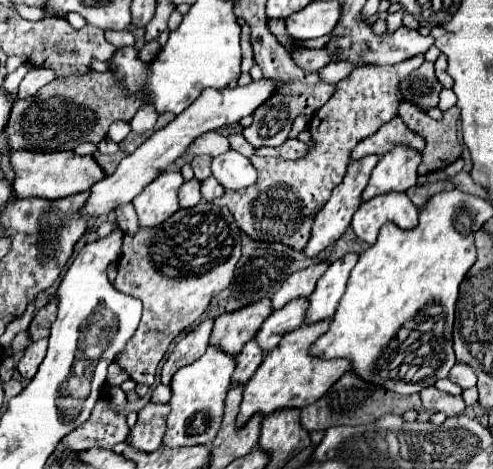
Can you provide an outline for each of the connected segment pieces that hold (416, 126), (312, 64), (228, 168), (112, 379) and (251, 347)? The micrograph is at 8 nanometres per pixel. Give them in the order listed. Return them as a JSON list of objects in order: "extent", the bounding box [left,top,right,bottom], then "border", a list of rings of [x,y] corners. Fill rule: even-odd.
[{"extent":[399,102,463,176],"border":[[[403,102],[403,106],[399,106],[399,116],[409,130],[425,138],[425,150],[421,150],[421,164],[417,168],[421,176],[435,170],[445,170],[461,156],[463,146],[457,140],[457,106],[447,110],[443,114],[443,120],[437,122],[425,112],[421,112],[415,104]]]},{"extent":[293,48,333,72],"border":[[[303,48],[303,50],[297,50],[297,52],[293,54],[293,60],[299,64],[299,68],[317,72],[317,70],[321,70],[321,68],[325,68],[327,64],[333,62],[333,52],[325,52],[325,48],[321,48],[321,50]]]},{"extent":[211,150,257,190],"border":[[[235,150],[215,156],[211,162],[211,170],[213,170],[213,176],[227,190],[241,190],[255,184],[257,180],[257,172],[251,166],[249,158],[245,158],[243,154],[237,154]]]},{"extent":[109,362,129,386],"border":[[[113,362],[113,364],[109,366],[109,386],[119,386],[119,384],[125,382],[125,380],[129,380],[129,376]]]},{"extent":[231,340,263,388],"border":[[[255,340],[247,342],[247,344],[243,346],[241,354],[237,356],[237,370],[233,372],[233,384],[231,384],[231,388],[233,388],[235,384],[245,384],[245,382],[255,374],[255,370],[257,370],[259,364],[261,364],[261,360],[263,360],[263,352],[261,352],[261,348],[257,346],[257,342],[255,342]]]}]

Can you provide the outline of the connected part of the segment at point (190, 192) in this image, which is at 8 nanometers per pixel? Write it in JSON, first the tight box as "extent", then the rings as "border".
{"extent":[179,180,201,208],"border":[[[189,180],[179,188],[179,204],[181,208],[193,208],[201,202],[201,192],[199,192],[199,182]]]}

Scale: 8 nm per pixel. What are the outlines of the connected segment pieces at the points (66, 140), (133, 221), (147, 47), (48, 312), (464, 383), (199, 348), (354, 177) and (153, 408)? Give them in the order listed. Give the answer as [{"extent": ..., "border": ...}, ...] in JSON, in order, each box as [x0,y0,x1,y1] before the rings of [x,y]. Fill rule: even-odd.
[{"extent":[7,72,141,152],"border":[[[87,72],[83,76],[69,76],[69,78],[57,78],[51,84],[43,86],[35,96],[29,96],[25,100],[15,100],[7,124],[7,136],[11,142],[11,150],[31,150],[31,152],[55,152],[55,150],[73,150],[81,142],[93,142],[99,144],[107,136],[107,128],[117,122],[125,120],[131,122],[135,112],[141,106],[141,96],[133,92],[125,92],[125,88],[119,84],[119,80],[111,74],[99,74],[99,72]]]},{"extent":[115,204,139,236],"border":[[[119,204],[115,208],[115,218],[117,218],[117,224],[121,226],[121,230],[129,236],[133,236],[139,228],[137,224],[137,214],[135,214],[135,208],[131,204]]]},{"extent":[139,40,161,62],"border":[[[158,40],[146,43],[142,49],[139,50],[139,58],[144,62],[150,62],[155,58],[161,50],[161,45]]]},{"extent":[29,302,57,342],"border":[[[49,302],[45,308],[41,308],[35,318],[31,320],[29,326],[29,336],[33,342],[37,342],[39,338],[47,338],[49,336],[49,328],[53,324],[53,320],[57,318],[57,302]]]},{"extent":[449,364,477,388],"border":[[[455,364],[449,372],[449,380],[459,384],[461,388],[473,388],[477,384],[477,376],[469,364]]]},{"extent":[161,320,213,386],"border":[[[205,320],[201,322],[193,332],[189,332],[187,336],[183,336],[177,344],[175,344],[175,350],[173,354],[167,358],[163,370],[161,370],[161,382],[167,386],[173,378],[173,374],[187,366],[189,362],[195,362],[199,360],[205,350],[207,350],[207,344],[209,344],[209,334],[211,334],[211,328],[213,328],[213,320]]]},{"extent":[303,156,379,258],"border":[[[367,156],[367,158],[359,160],[359,162],[351,162],[351,164],[349,164],[347,174],[345,174],[345,178],[343,178],[343,184],[339,184],[339,186],[333,190],[329,202],[317,212],[317,216],[315,216],[315,220],[313,220],[311,238],[309,238],[307,246],[303,248],[305,256],[315,258],[321,250],[325,250],[327,246],[331,246],[333,242],[337,242],[337,240],[345,234],[345,230],[347,230],[349,224],[351,224],[353,212],[357,212],[357,208],[359,208],[361,192],[365,190],[367,182],[369,182],[369,176],[371,176],[371,170],[375,168],[377,162],[379,162],[379,156]]]},{"extent":[125,402,169,452],"border":[[[151,402],[145,404],[139,410],[137,424],[129,430],[129,436],[125,442],[131,448],[141,450],[141,452],[153,452],[161,448],[167,414],[169,414],[167,404],[151,404]]]}]

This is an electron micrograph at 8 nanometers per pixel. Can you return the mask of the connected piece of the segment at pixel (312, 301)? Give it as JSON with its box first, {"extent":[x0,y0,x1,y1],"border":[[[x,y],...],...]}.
{"extent":[305,254,357,324],"border":[[[347,254],[341,260],[329,264],[327,272],[317,280],[313,294],[307,298],[309,308],[305,314],[305,324],[315,324],[321,320],[331,320],[337,304],[345,292],[351,268],[357,264],[357,254]]]}

